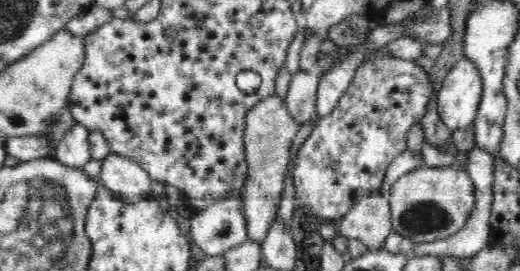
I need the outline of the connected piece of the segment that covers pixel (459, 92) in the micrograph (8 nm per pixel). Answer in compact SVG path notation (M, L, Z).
M462 55L437 91L437 112L442 123L452 132L473 125L481 95L480 72Z

